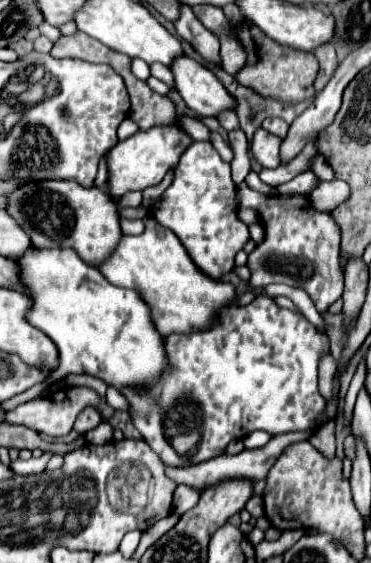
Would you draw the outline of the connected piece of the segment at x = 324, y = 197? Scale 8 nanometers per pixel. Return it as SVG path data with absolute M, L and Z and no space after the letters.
M340 180L320 182L318 188L310 194L310 204L314 204L314 208L318 208L322 212L332 212L342 202L346 202L348 196L350 196L350 190Z

